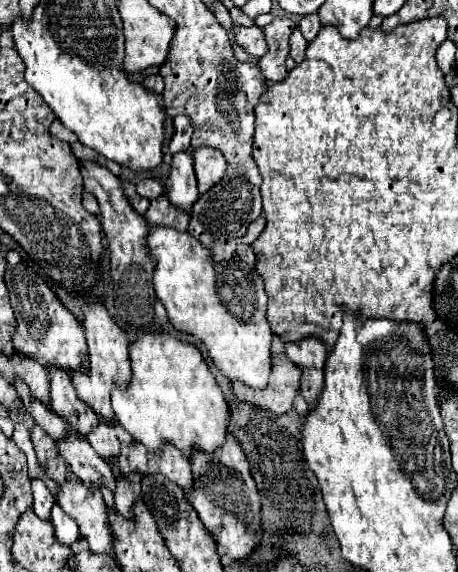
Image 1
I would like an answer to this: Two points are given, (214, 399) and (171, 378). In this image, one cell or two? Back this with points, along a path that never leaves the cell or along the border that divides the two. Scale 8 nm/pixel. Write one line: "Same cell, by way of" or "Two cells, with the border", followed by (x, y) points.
Same cell, by way of (192, 392)

